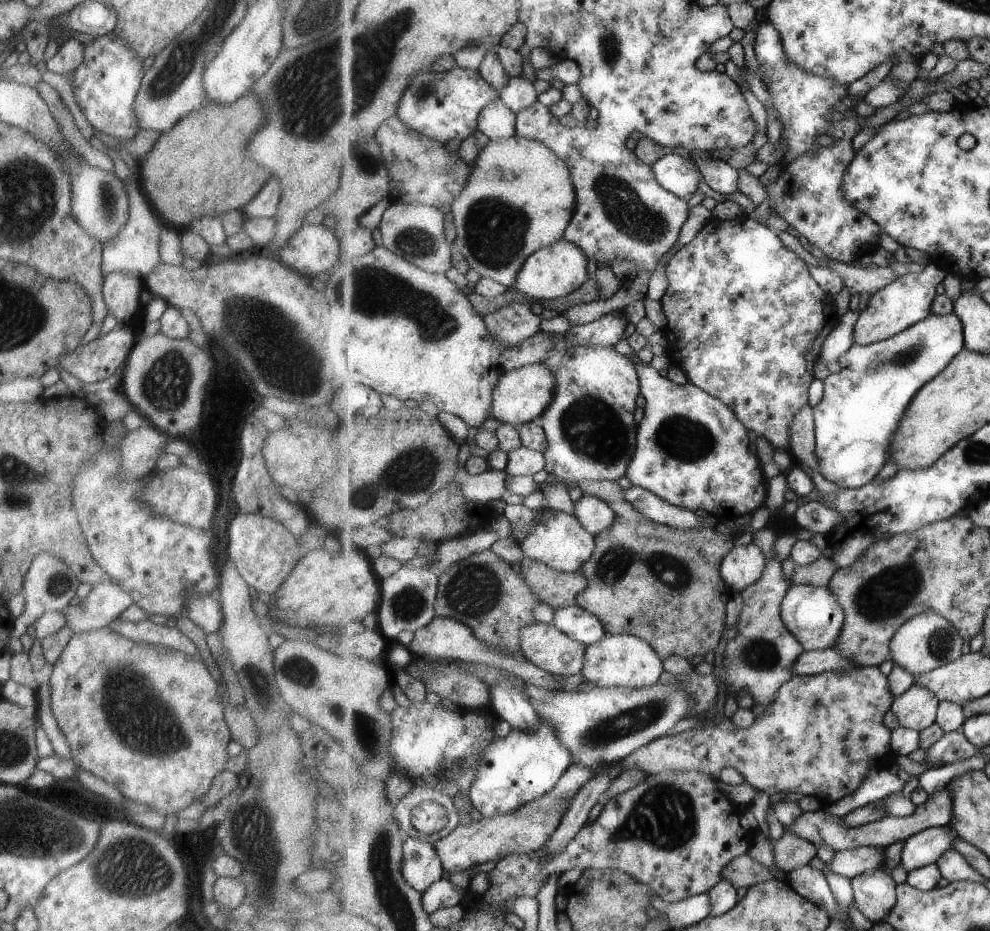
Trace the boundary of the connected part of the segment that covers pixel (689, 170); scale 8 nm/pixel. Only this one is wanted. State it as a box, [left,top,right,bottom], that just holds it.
[652,153,704,199]

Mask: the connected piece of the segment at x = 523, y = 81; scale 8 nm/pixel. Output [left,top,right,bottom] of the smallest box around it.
[500,75,539,114]

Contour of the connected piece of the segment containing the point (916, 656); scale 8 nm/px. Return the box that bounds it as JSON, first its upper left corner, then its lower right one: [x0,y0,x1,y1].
[891,611,965,676]

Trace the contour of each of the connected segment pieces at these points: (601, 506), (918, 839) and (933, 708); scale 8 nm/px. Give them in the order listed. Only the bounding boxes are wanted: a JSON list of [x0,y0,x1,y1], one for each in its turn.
[[574,495,617,536],[902,826,957,874],[892,684,939,732]]

